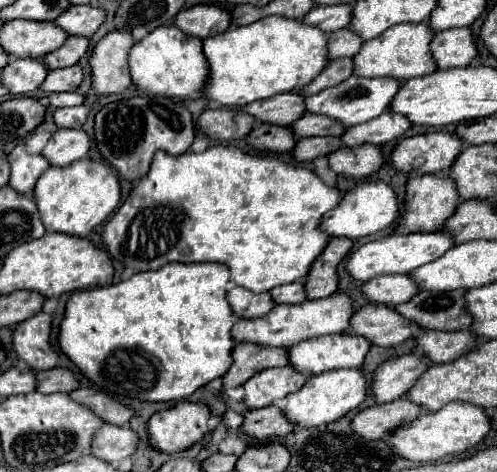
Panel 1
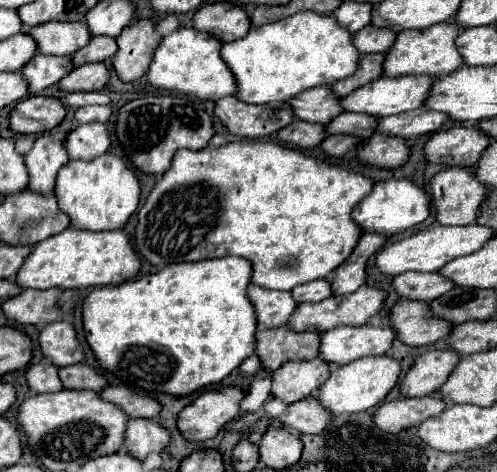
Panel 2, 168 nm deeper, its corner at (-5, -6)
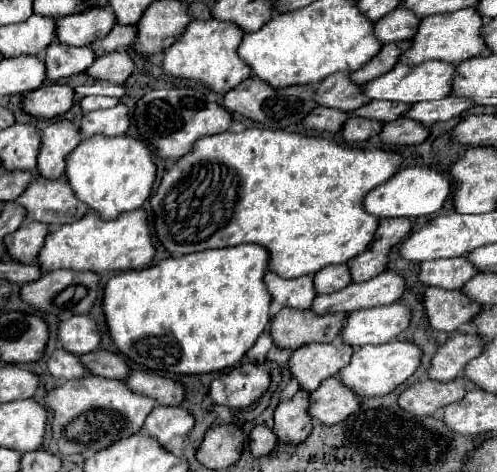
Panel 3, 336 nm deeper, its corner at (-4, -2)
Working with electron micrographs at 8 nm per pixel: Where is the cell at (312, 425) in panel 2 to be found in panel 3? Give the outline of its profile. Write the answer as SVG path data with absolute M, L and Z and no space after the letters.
M329 378L311 392L307 414L321 424L339 424L359 408L359 402L361 400L357 400L349 388L341 388L341 384L337 384L337 378Z

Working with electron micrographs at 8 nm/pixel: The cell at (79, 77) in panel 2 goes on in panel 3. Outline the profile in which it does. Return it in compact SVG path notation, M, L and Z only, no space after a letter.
M111 52L95 58L95 62L85 70L87 76L95 80L107 80L111 84L123 84L133 72L133 60L127 52Z

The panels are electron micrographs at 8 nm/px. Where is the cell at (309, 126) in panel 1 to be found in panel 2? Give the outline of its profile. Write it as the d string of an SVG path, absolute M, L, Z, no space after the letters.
M344 112L326 124L328 134L354 134L360 138L370 138L376 132L378 120L374 116L362 116L360 112Z

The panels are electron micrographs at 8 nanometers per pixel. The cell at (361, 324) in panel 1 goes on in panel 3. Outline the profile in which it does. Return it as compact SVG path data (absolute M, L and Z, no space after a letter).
M441 288L425 290L423 308L429 326L441 332L457 330L461 324L473 320L473 316L481 310L481 306L473 304L463 292Z

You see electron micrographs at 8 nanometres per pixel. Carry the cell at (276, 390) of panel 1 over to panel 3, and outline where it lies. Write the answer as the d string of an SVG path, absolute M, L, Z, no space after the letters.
M343 342L333 344L309 344L293 352L289 358L289 372L297 378L301 390L313 392L323 380L335 376L345 364L349 364L353 348Z

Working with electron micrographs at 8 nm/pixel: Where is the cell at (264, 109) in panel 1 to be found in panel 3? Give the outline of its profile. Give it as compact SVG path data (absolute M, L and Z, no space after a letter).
M337 72L337 74L321 80L321 84L317 86L317 90L313 94L313 100L319 106L337 108L343 112L357 110L359 106L369 102L369 98L363 96L361 86L349 84L349 76L345 72Z

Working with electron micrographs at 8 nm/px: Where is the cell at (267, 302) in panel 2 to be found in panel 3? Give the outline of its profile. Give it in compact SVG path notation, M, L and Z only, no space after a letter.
M271 270L265 272L265 286L273 298L273 302L285 306L285 308L299 308L307 310L309 304L313 302L313 278L311 276L301 276L297 280L285 280Z

